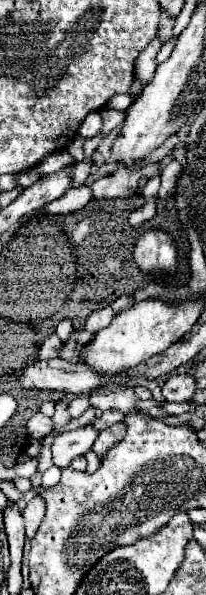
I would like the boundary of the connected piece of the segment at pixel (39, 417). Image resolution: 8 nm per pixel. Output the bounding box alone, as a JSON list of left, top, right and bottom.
[28,413,54,439]

